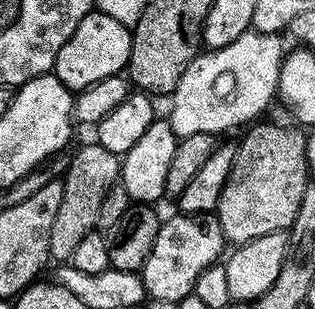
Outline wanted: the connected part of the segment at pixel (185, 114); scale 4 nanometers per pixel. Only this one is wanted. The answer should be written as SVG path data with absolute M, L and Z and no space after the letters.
M250 29L231 41L231 45L214 51L205 49L197 54L172 93L173 104L167 112L171 129L175 129L181 139L191 137L191 133L220 136L221 131L244 128L260 120L269 102L278 98L279 69L287 54L285 37L281 33L260 35Z

